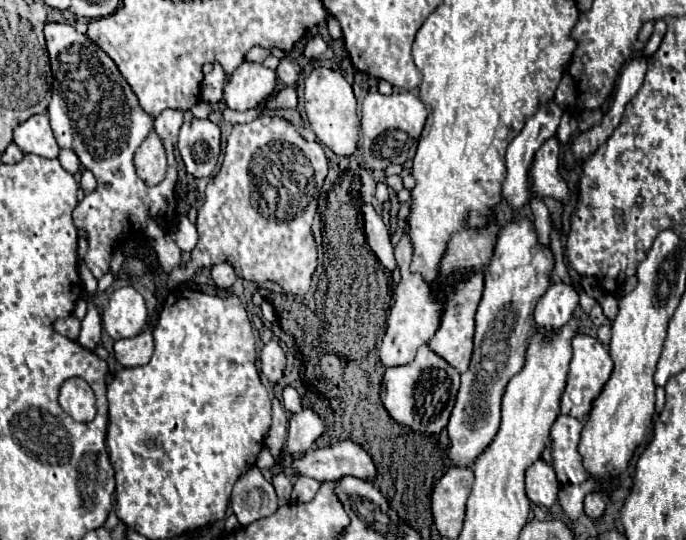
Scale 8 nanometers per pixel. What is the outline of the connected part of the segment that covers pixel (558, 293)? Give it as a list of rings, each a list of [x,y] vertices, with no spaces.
[[[553,283],[535,307],[535,325],[545,329],[563,327],[579,303],[577,291],[569,283]]]

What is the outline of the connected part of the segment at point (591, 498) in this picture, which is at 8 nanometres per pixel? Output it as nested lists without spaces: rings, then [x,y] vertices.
[[[591,493],[585,497],[585,513],[587,517],[591,519],[599,519],[605,511],[605,505],[607,505],[607,495],[603,493]]]

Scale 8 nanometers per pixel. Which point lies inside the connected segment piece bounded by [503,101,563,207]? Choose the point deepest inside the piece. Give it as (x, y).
(544, 123)

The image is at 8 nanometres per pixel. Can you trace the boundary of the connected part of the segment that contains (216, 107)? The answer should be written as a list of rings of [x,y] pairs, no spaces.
[[[199,102],[194,105],[190,110],[194,117],[200,119],[206,119],[209,115],[213,112],[220,111],[222,112],[223,109],[226,109],[227,105],[224,102],[219,102],[216,104],[206,104],[204,102]]]

